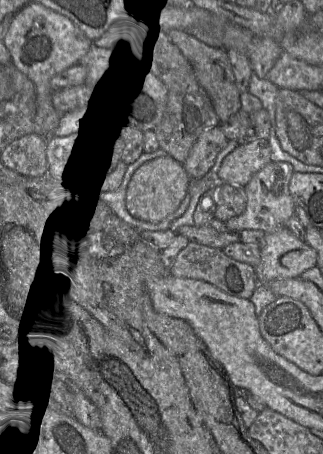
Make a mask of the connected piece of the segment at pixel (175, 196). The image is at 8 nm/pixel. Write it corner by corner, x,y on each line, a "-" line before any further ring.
169,154
147,161
130,178
125,196
126,209
131,216
142,221
162,221
179,207
187,195
189,181
183,164

